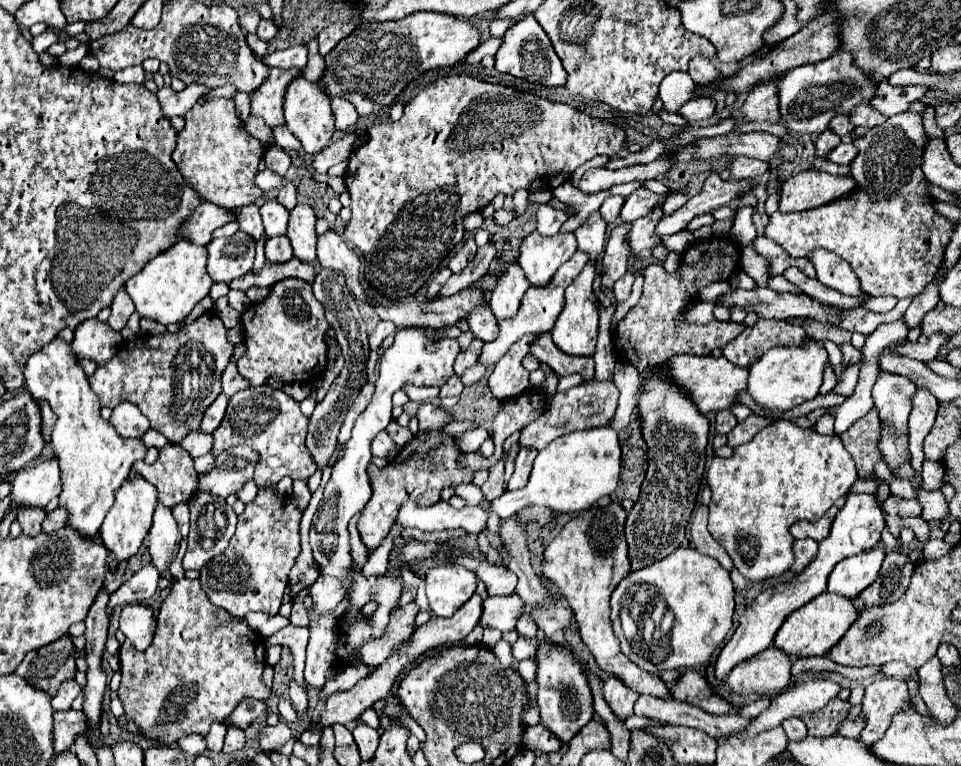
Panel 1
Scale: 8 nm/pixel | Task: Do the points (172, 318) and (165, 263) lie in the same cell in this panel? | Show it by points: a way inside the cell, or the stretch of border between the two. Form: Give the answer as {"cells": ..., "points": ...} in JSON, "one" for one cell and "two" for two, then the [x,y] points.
{"cells":"one","points":[[151,285]]}

